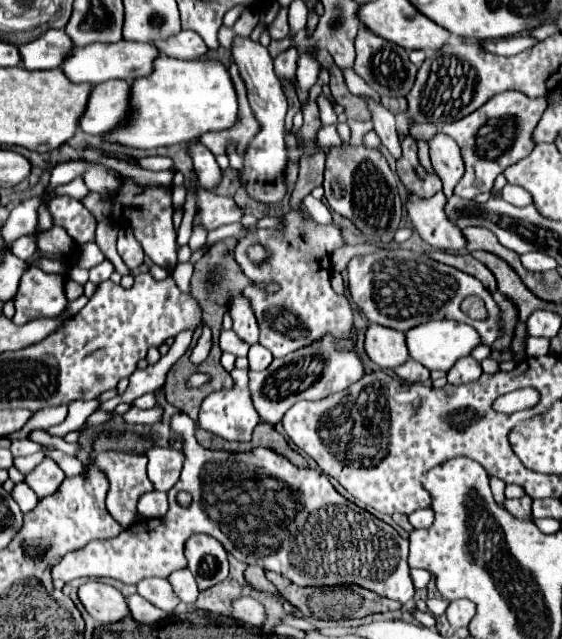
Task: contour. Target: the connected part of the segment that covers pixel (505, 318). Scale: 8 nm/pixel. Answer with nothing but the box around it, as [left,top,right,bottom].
[491,291,517,351]

